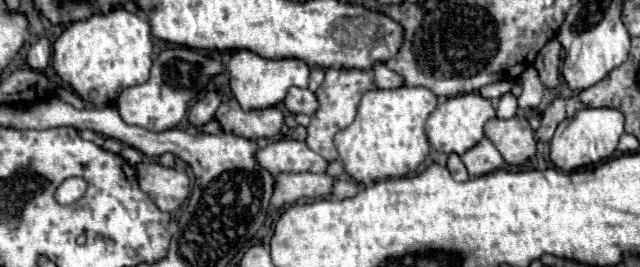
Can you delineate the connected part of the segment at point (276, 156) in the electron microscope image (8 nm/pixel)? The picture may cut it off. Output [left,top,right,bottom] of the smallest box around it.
[255,140,327,176]

